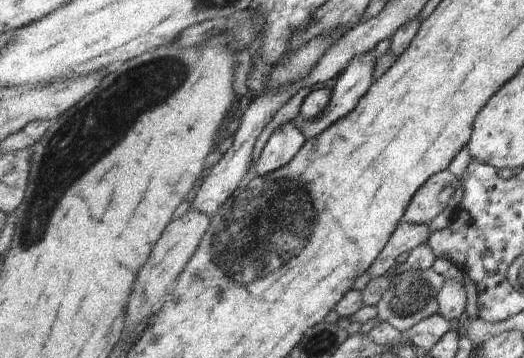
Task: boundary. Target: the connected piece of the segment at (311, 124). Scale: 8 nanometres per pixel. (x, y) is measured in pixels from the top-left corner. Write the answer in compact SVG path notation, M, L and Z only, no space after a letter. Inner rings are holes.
M371 51L353 57L351 63L347 63L347 67L338 77L332 89L331 103L326 111L311 121L305 121L299 117L293 121L293 125L297 125L299 131L310 140L343 119L343 116L355 107L359 97L373 83L373 77L371 77L373 63L375 60L371 57Z

